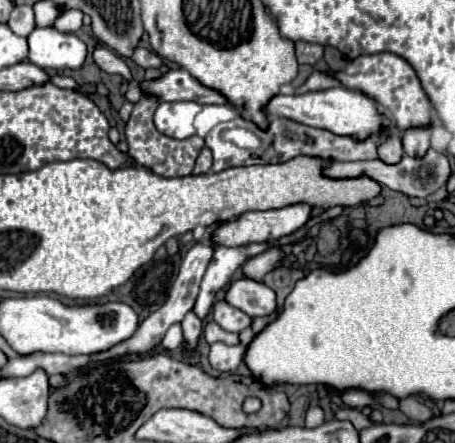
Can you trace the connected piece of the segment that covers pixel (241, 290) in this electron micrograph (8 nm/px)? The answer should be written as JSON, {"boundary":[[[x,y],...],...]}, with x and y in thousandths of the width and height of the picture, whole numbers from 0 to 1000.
{"boundary":[[[549,628],[510,632],[497,655],[501,686],[527,695],[545,713],[585,713],[607,695],[607,664],[576,637],[554,637]]]}

